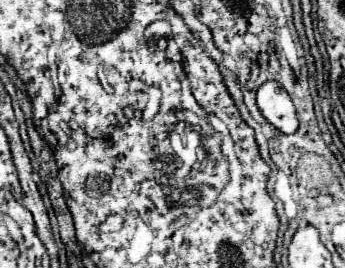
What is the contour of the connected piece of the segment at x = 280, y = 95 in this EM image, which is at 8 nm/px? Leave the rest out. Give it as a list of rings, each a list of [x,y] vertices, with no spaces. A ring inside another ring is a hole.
[[[266,81],[256,95],[258,109],[268,123],[272,123],[282,133],[294,133],[298,129],[298,119],[288,93],[276,81]]]

